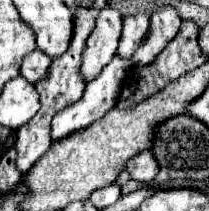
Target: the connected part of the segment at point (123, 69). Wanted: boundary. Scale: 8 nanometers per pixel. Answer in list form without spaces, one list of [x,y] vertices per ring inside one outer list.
[[[114,58],[102,70],[102,74],[96,80],[92,80],[90,84],[86,84],[84,96],[76,104],[72,104],[70,108],[64,108],[62,112],[58,112],[58,116],[54,116],[54,120],[52,120],[52,132],[50,132],[52,142],[62,140],[62,138],[66,138],[66,136],[70,136],[70,134],[74,134],[78,130],[84,130],[84,128],[92,126],[96,120],[104,118],[106,112],[112,110],[116,106],[116,102],[118,102],[118,96],[122,92],[122,84],[124,84],[124,78],[128,74],[128,68],[130,68],[130,60],[118,60],[118,58]]]

